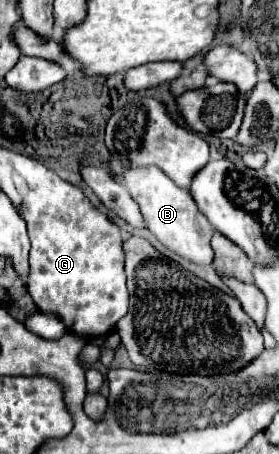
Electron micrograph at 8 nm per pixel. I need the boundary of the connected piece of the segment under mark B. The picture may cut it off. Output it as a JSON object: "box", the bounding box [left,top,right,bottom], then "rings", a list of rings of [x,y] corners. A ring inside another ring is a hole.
{"box":[117,167,215,265],"rings":[[[143,167],[143,169],[123,169],[117,175],[127,187],[133,199],[139,203],[141,213],[147,221],[149,231],[173,253],[197,263],[197,265],[209,265],[213,263],[213,249],[211,249],[211,237],[215,229],[207,221],[207,217],[197,209],[191,193],[187,189],[177,187],[161,169],[157,167]]]}

